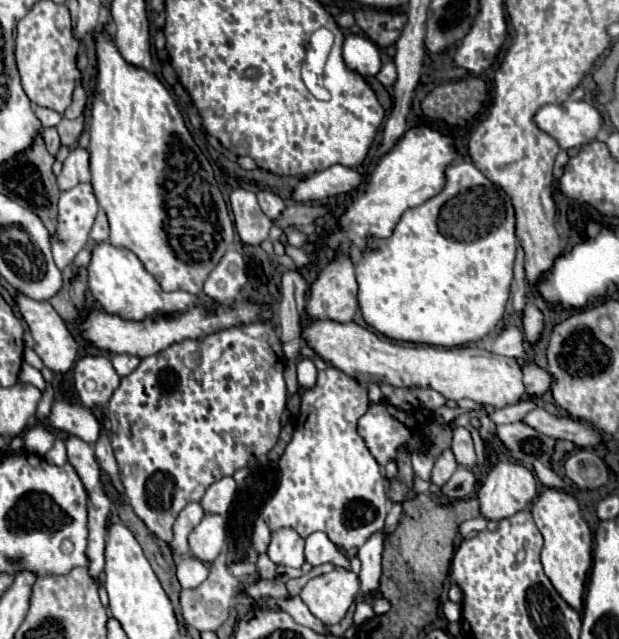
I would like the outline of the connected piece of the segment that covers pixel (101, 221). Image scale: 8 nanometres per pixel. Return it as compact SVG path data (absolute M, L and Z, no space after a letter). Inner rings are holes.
M99 211L99 213L97 213L95 225L93 225L89 237L91 237L91 241L95 241L95 243L103 243L103 241L109 239L109 223L107 223L105 211Z

